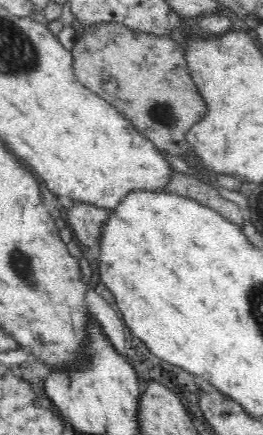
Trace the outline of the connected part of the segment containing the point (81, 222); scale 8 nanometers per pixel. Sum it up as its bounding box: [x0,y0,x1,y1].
[63,200,109,247]

